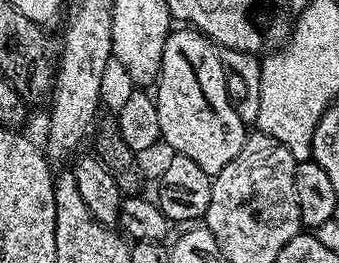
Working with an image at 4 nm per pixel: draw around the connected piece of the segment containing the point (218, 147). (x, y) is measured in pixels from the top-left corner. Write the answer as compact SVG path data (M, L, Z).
M181 29L185 31L170 30L167 41L163 45L163 61L161 62L161 74L155 80L155 98L159 109L159 129L164 146L169 146L170 152L191 157L199 169L203 169L210 177L215 177L243 149L247 138L247 125L239 117L234 100L229 98L224 87L227 72L221 63L218 48L207 45L207 40L196 29Z

